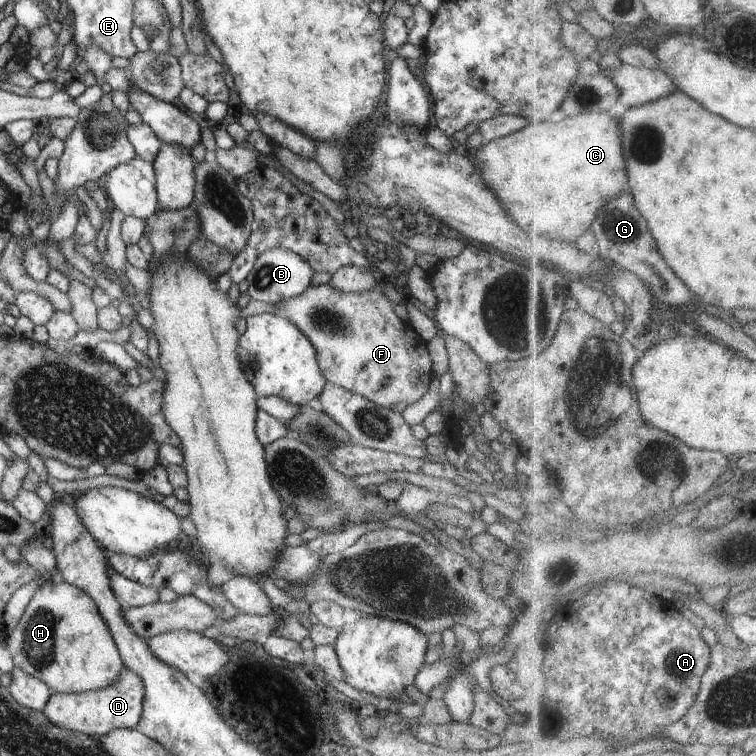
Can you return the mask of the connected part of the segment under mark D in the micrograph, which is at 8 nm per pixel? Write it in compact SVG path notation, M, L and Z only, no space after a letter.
M124 665L119 677L108 686L81 693L54 692L42 712L50 719L50 722L66 730L98 738L111 730L134 729L140 722L144 702L143 680Z

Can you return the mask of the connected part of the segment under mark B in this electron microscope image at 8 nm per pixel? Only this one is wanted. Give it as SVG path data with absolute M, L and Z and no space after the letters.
M274 247L265 250L256 258L252 270L245 278L248 281L248 294L258 302L266 302L266 304L274 304L279 300L295 297L301 294L303 290L311 284L312 276L315 270L290 249L284 247Z

